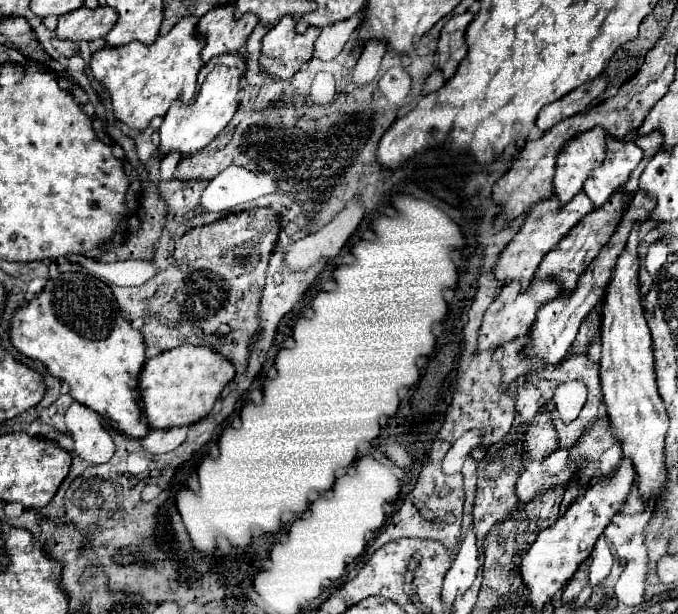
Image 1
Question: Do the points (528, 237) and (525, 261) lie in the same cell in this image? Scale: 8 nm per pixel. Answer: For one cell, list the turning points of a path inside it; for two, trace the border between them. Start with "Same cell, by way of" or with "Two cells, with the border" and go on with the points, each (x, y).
Same cell, by way of (530, 249)

